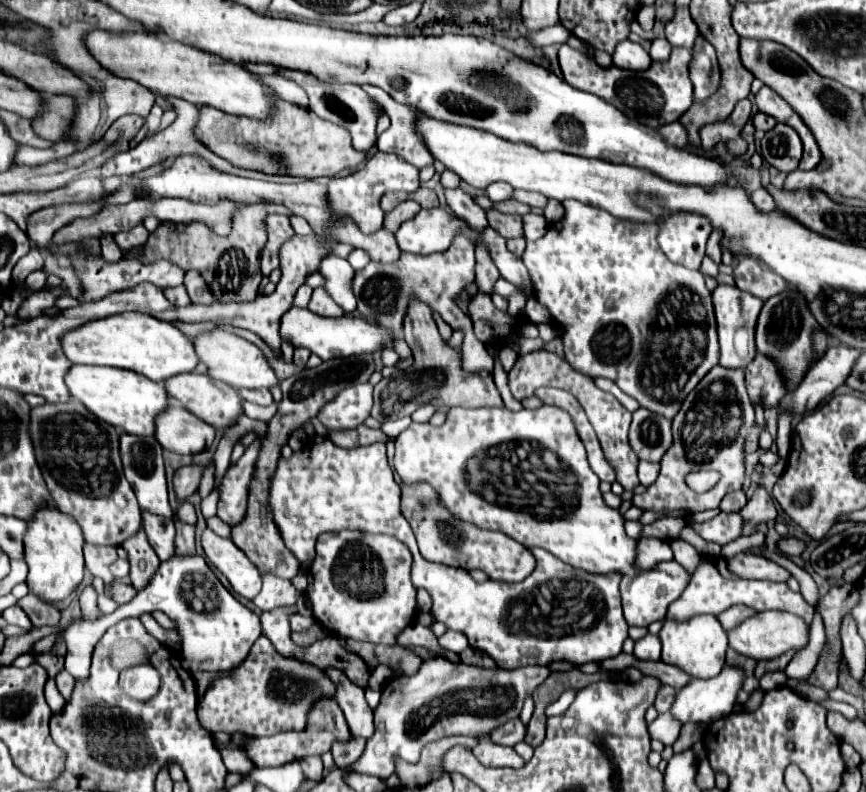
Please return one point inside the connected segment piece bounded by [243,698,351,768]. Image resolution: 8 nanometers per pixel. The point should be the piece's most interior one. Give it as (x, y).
(326, 723)

